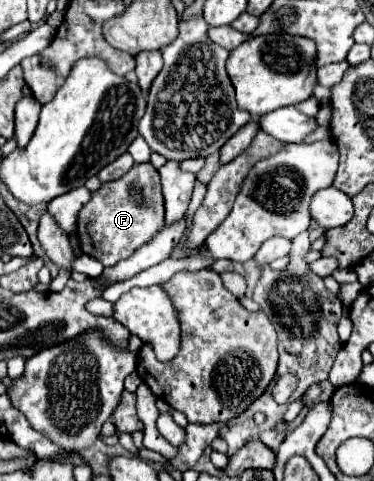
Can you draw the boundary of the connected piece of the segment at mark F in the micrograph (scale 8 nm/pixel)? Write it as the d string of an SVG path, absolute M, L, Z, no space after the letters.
M150 163L134 165L120 181L104 183L78 215L78 241L82 253L98 259L104 267L128 259L156 229L164 225L164 199L160 193L160 175Z

